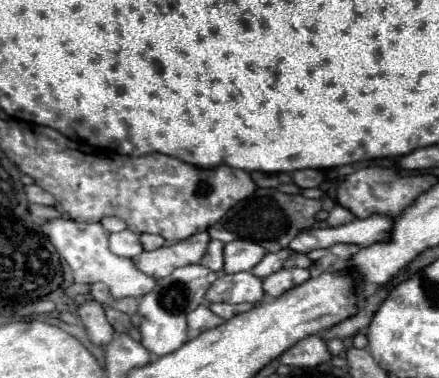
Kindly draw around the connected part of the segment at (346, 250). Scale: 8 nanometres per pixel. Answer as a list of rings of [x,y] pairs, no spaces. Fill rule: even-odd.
[[[338,243],[338,245],[332,245],[332,247],[330,247],[330,251],[332,251],[336,257],[340,257],[342,261],[348,261],[358,249],[360,249],[358,245],[344,245],[344,243]]]

